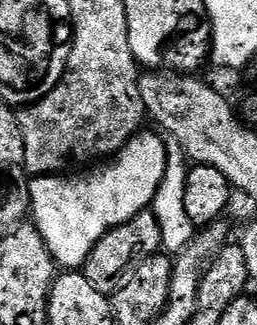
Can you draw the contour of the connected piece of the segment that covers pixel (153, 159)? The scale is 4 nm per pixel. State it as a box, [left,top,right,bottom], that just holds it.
[31,132,169,271]

